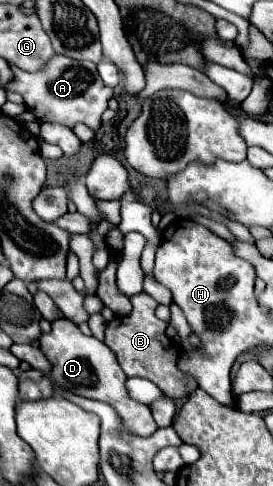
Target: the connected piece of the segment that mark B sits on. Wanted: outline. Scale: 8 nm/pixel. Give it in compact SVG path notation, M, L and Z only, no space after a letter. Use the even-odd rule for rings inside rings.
M147 295L133 297L133 309L129 315L117 315L107 323L103 343L115 353L119 365L127 373L127 377L143 377L153 381L165 395L171 399L185 399L197 389L197 381L193 375L183 373L179 369L179 345L167 339L165 327L167 323L155 317L157 301Z

